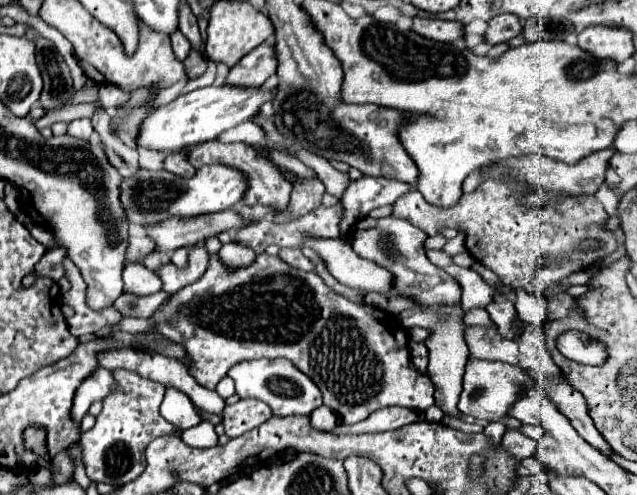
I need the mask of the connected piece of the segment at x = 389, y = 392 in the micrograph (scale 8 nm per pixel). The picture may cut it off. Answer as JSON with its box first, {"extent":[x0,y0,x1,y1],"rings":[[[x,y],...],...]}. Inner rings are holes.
{"extent":[150,254,434,424],"rings":[[[212,254],[202,278],[172,294],[152,314],[152,322],[154,326],[150,332],[184,348],[190,358],[190,364],[186,364],[190,376],[208,390],[216,388],[234,362],[252,358],[286,358],[300,372],[310,376],[312,382],[316,382],[324,404],[340,414],[344,424],[356,424],[380,406],[434,404],[434,384],[426,374],[410,370],[408,336],[404,334],[404,328],[394,322],[392,314],[368,304],[356,304],[340,294],[332,294],[318,274],[296,270],[278,256],[258,254],[250,266],[230,270],[222,264],[218,254]]]}

